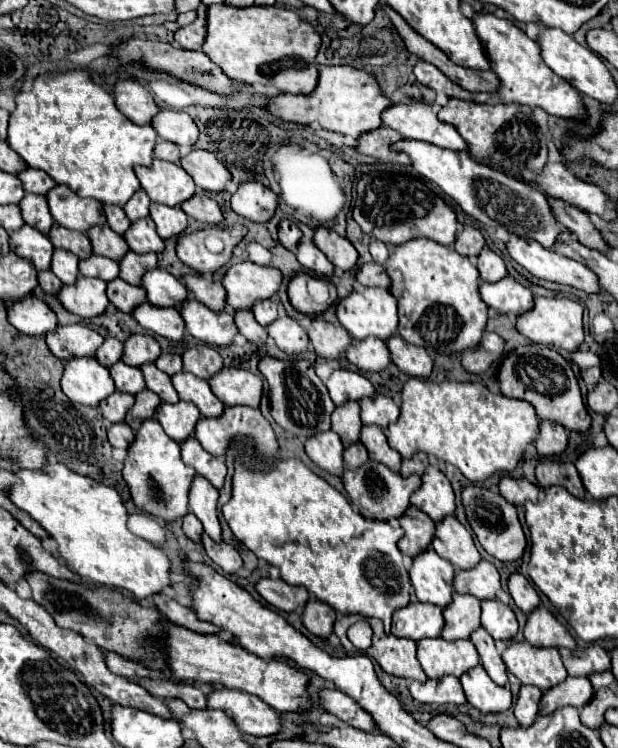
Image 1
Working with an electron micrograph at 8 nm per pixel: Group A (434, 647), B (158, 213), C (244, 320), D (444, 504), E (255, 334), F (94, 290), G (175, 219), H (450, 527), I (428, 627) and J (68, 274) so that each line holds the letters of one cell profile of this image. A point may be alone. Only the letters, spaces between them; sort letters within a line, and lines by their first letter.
A
B G
C E
D
F
H
I
J

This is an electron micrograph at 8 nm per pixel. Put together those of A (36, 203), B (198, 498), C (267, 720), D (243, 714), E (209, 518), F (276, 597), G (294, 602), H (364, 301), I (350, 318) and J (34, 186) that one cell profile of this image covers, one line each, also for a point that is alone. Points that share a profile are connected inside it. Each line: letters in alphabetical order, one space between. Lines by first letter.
A
B E
C D
F G
H I
J

